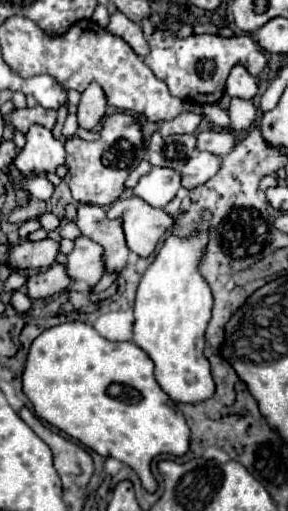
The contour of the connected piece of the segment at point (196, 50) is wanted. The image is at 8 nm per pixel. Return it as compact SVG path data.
M155 30L147 36L147 42L151 52L145 56L145 64L167 84L173 96L193 104L217 104L225 92L225 80L233 66L241 64L249 74L257 76L267 64L263 50L247 34L231 38L219 34L191 34L187 38L177 38L171 30Z

